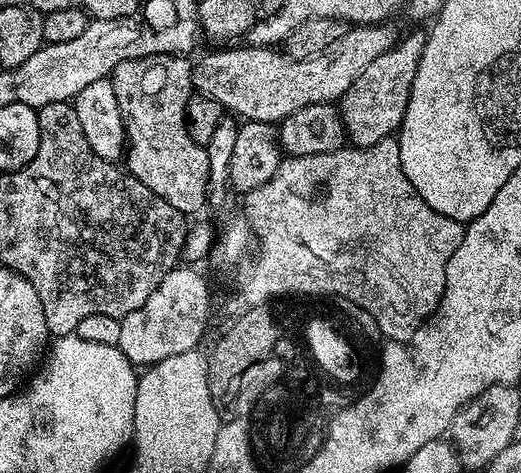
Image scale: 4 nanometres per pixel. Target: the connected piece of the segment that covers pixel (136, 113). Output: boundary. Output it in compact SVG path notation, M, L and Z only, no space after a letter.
M152 55L119 61L112 73L115 101L119 101L121 116L125 119L125 137L127 140L127 170L151 193L163 197L167 205L179 209L182 215L192 216L192 211L197 211L206 205L210 198L208 153L202 144L191 141L191 133L187 129L185 110L190 99L195 94L193 86L194 64L188 63L185 55Z

